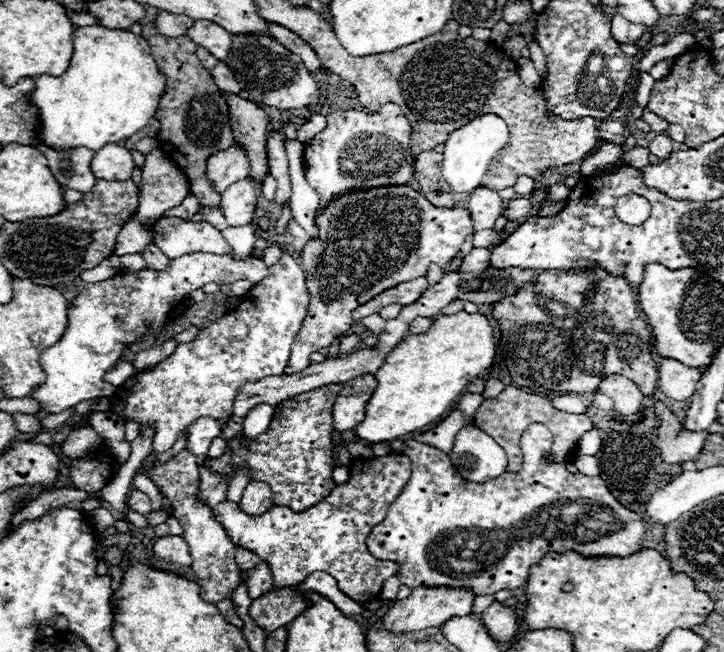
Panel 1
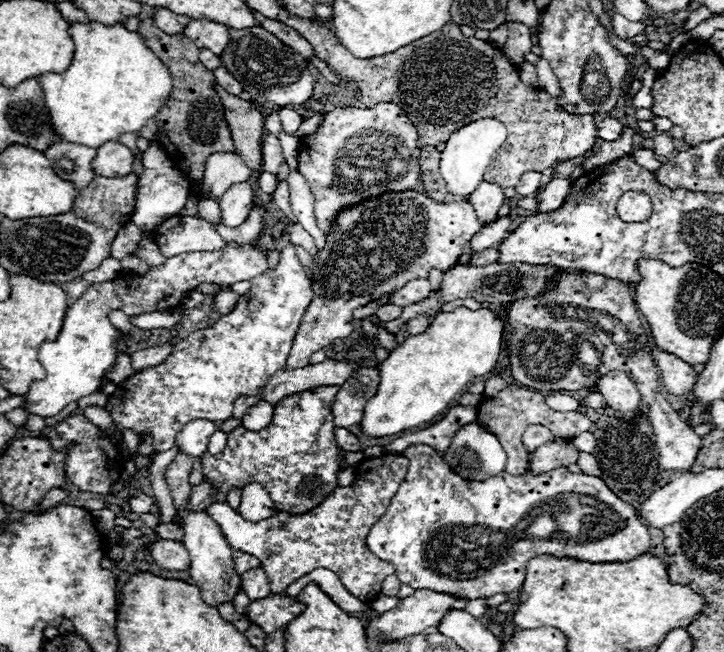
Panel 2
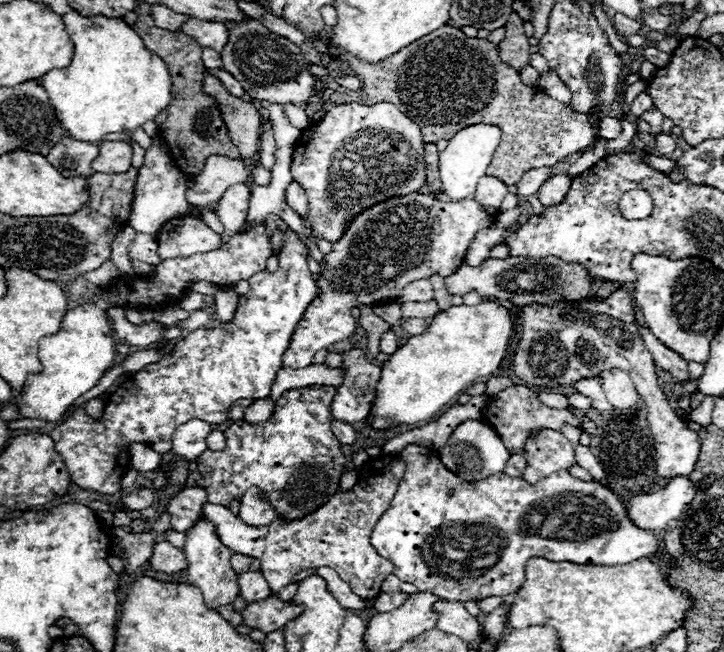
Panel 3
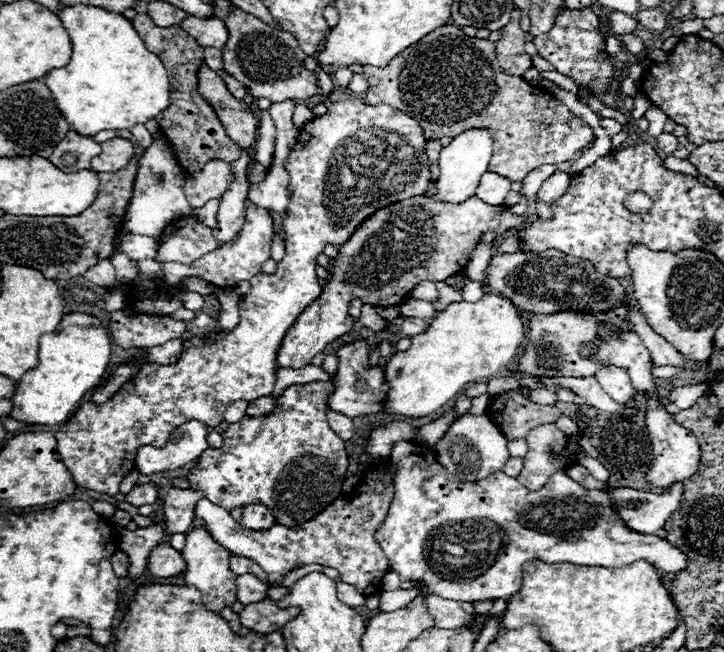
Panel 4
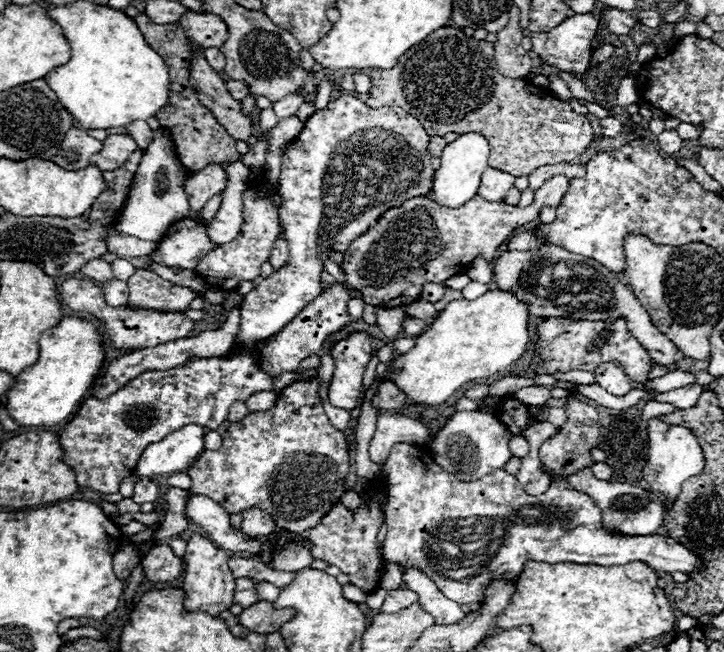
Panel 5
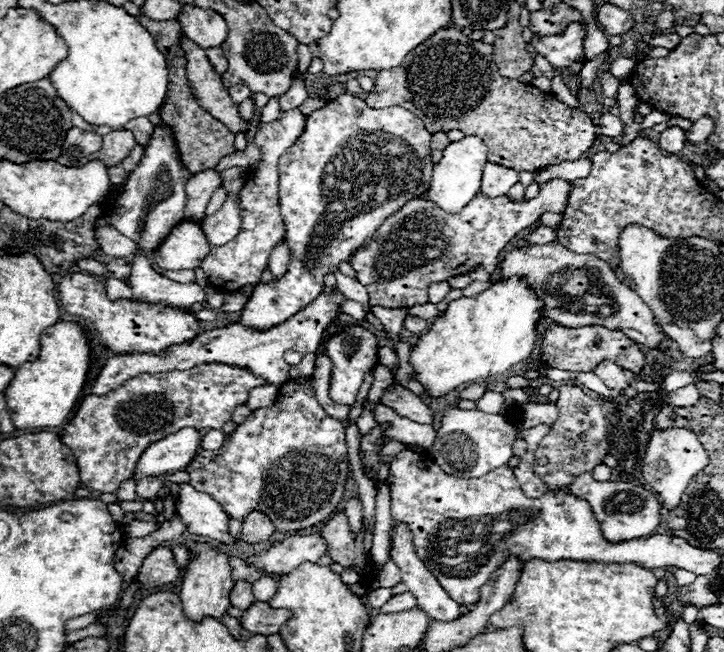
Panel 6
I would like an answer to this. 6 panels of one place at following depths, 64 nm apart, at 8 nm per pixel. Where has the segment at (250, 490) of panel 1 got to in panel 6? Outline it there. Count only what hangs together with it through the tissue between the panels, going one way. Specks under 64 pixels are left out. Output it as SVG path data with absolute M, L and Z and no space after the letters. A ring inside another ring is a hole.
M250 512L242 522L242 540L244 542L262 542L268 540L274 532L274 524L262 512Z

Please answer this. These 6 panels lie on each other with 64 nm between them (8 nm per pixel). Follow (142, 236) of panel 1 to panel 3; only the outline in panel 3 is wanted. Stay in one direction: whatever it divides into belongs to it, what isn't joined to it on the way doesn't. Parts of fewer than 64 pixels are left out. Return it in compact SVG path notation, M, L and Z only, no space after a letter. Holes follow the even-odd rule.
M126 226L126 228L122 228L116 234L116 238L112 242L112 256L110 256L110 260L118 266L120 276L134 276L136 274L132 270L132 266L130 266L130 256L128 256L128 246L132 244L134 236L136 236L136 230L132 226Z

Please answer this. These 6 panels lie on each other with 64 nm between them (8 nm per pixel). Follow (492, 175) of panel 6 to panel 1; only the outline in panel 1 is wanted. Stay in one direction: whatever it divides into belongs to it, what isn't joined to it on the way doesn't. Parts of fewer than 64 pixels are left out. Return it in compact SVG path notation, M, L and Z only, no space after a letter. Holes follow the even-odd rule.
M480 186L470 194L466 208L474 222L474 232L480 232L480 230L490 230L494 226L496 218L502 216L504 204L498 192Z

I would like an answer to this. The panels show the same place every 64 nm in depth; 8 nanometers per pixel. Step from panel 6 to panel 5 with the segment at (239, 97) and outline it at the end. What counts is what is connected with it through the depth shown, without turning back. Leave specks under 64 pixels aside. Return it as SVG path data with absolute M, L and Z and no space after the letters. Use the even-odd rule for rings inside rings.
M228 80L226 86L228 86L228 92L232 94L234 100L244 100L246 94L248 94L248 86L242 84L242 82L238 82L238 80Z

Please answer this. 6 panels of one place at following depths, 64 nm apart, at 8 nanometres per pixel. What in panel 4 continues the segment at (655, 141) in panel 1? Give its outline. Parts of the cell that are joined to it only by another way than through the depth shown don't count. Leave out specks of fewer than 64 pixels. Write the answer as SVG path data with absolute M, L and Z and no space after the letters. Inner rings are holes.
M662 132L658 138L658 150L660 152L664 152L664 154L670 154L670 152L674 152L676 148L678 148L678 138L674 136L674 134L666 134L666 132Z

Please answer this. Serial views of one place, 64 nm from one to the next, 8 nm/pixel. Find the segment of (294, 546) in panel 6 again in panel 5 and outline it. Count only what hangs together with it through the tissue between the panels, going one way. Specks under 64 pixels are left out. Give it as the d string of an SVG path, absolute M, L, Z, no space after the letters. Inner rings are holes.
M290 548L290 550L282 550L274 558L272 568L276 568L276 570L288 570L288 572L298 572L298 570L306 568L310 562L312 562L312 558L310 558L308 548L304 548L304 550Z

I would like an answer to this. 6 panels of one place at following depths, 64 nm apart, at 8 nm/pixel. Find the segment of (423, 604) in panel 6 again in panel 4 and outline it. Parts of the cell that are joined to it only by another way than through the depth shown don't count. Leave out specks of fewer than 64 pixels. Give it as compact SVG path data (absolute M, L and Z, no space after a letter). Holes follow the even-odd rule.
M422 592L428 604L428 612L436 616L436 626L446 628L446 630L458 630L466 626L472 620L472 614L464 612L462 604L456 604L454 600L444 600L440 596L432 596L428 592Z

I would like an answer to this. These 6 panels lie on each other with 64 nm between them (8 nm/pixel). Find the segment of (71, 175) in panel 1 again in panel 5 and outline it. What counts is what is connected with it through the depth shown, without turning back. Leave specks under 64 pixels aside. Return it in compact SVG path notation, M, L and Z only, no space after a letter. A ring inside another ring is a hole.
M72 128L64 136L58 154L52 156L50 160L64 170L80 170L86 168L90 164L90 156L98 154L100 150L102 150L102 142L88 136L80 128Z

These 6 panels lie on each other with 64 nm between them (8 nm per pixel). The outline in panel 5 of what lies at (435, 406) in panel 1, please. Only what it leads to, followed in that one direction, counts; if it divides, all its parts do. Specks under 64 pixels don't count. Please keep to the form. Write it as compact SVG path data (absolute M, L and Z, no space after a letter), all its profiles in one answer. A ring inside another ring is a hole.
M488 290L476 300L452 300L446 310L442 310L436 320L430 324L430 328L416 336L416 344L410 352L398 354L390 364L390 378L404 394L406 394L406 406L414 408L430 408L444 404L456 390L460 390L462 384L494 376L496 372L502 372L508 368L508 364L516 362L530 344L528 336L528 306L518 302L516 296L506 294L502 290Z

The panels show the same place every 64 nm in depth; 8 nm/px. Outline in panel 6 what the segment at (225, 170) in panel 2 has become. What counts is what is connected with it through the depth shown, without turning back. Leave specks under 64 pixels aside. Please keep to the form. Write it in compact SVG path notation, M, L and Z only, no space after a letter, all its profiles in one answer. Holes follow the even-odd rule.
M214 168L190 176L186 184L186 196L188 196L188 204L184 208L186 220L194 220L194 222L200 220L204 216L208 200L220 186L222 186L222 176Z

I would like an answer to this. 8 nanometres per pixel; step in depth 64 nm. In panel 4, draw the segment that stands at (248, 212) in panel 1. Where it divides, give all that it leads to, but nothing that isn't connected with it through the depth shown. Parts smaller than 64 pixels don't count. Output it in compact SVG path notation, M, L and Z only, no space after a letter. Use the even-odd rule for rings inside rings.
M241 150L241 157L231 163L232 171L236 172L236 180L228 186L228 192L220 198L218 206L218 228L214 230L214 236L218 242L228 242L232 240L244 224L246 218L246 196L250 182L246 178L246 170L250 161L249 153Z

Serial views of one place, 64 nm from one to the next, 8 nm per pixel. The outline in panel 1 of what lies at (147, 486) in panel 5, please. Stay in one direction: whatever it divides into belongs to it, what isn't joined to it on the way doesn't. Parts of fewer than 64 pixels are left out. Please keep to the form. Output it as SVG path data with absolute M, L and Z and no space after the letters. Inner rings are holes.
M132 490L132 492L128 494L126 504L128 504L134 512L140 512L140 514L150 514L150 512L152 512L150 498L148 498L144 492L138 492L138 490Z

